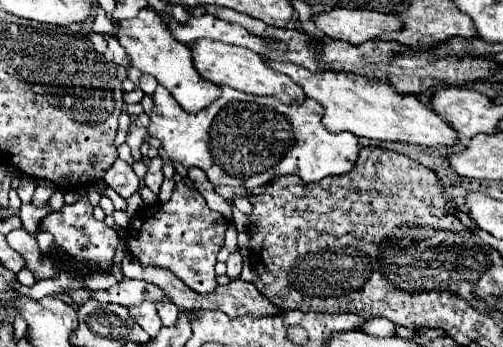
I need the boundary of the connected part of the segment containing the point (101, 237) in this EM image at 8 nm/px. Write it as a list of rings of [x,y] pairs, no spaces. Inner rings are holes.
[[[87,188],[79,192],[79,202],[73,206],[63,206],[59,212],[55,212],[51,218],[43,218],[39,224],[39,232],[49,232],[55,238],[55,244],[79,266],[79,264],[91,264],[97,270],[107,270],[111,266],[111,260],[115,256],[115,248],[119,244],[117,230],[109,228],[105,222],[97,222],[93,218],[93,206],[87,198]]]

